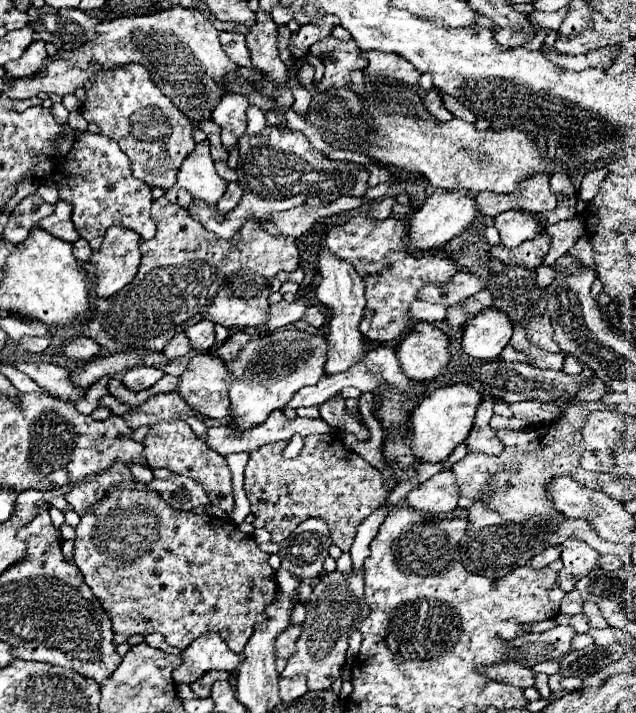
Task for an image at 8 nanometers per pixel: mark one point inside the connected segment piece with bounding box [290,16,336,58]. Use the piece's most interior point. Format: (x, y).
(300, 43)

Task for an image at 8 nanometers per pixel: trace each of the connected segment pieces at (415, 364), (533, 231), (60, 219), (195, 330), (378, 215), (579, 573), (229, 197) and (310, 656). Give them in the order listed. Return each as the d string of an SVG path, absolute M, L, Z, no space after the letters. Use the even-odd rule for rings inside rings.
M414 322L396 350L402 372L414 380L434 380L450 370L448 336L428 322Z
M524 210L502 212L500 216L494 218L494 222L496 222L494 226L500 232L502 244L506 248L516 248L524 240L534 240L546 228L544 222L540 222L540 218L536 214L524 212Z
M58 200L54 214L42 218L36 226L66 242L76 242L80 238L72 224L72 204L68 204L64 200Z
M202 320L198 322L196 326L190 326L184 330L186 336L190 338L194 350L200 350L200 352L206 352L214 346L216 342L216 332L214 332L214 324L210 320Z
M382 198L382 200L374 200L368 208L368 214L374 218L374 220L384 220L392 214L392 204L396 200L394 198Z
M570 538L562 544L562 556L560 560L564 562L564 568L558 572L556 584L564 594L574 590L574 584L584 578L588 572L598 568L598 556L594 554L594 548L590 548L586 542L578 538Z
M230 182L228 188L226 188L226 192L224 192L224 196L222 196L222 198L218 200L218 204L216 204L218 214L228 214L228 212L240 202L240 198L242 198L242 188L240 188L240 184Z
M326 572L320 582L312 588L306 602L306 620L302 624L302 634L296 640L296 654L288 658L282 676L306 676L308 690L326 690L340 676L340 668L346 660L348 638L358 630L358 624L370 614L364 600L364 572Z

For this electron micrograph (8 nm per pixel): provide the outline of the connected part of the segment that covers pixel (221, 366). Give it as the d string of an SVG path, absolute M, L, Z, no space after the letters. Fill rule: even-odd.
M196 354L178 378L176 392L206 418L228 416L228 370L220 356Z

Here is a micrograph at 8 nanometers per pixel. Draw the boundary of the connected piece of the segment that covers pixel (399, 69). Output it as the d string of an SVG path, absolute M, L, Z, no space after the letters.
M366 52L364 54L368 58L368 68L364 72L374 74L378 78L396 78L396 80L404 80L404 82L412 82L416 84L420 78L420 72L408 64L408 60L404 60L400 54L394 52Z

